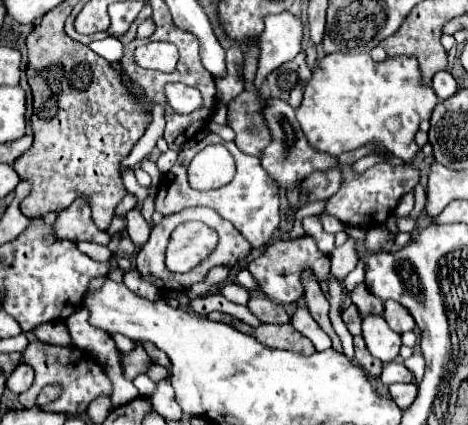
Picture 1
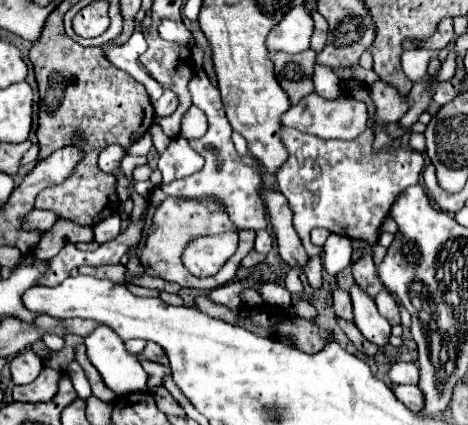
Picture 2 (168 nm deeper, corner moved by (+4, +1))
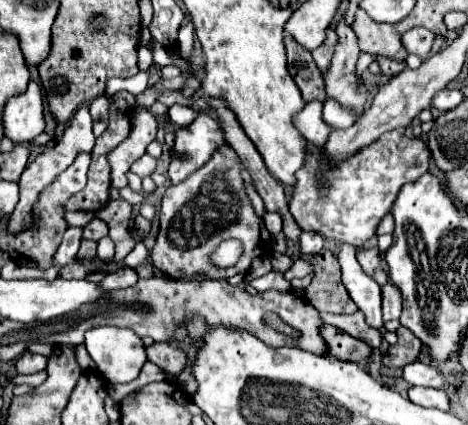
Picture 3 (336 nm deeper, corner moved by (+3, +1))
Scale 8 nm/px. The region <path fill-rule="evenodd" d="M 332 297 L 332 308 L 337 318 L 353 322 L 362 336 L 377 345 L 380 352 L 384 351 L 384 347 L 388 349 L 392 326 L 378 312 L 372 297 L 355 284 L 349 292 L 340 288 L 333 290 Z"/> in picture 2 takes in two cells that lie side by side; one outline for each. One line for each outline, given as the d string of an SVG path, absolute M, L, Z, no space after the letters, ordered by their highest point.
M355 284L349 289L349 297L353 304L353 323L362 336L377 345L380 352L384 347L388 349L392 326L378 312L374 299Z
M338 288L332 291L333 311L335 316L346 321L353 322L353 304L349 297L349 292Z

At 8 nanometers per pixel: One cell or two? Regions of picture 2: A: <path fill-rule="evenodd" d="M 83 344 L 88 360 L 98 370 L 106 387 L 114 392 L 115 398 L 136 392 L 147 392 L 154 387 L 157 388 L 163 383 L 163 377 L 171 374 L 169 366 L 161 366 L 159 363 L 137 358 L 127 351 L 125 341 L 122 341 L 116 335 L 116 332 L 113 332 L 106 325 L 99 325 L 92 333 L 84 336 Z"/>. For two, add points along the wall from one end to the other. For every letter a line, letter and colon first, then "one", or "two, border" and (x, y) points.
A: two, border (140, 359), (141, 367), (146, 376), (146, 388), (148, 390)

